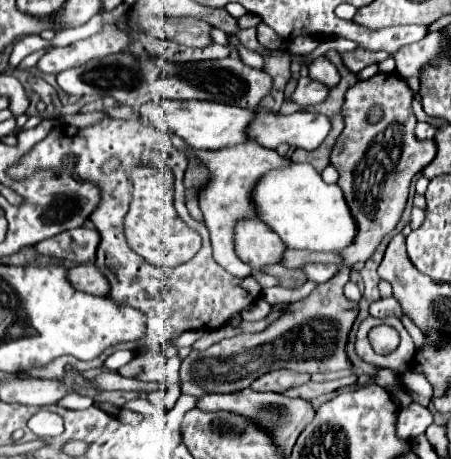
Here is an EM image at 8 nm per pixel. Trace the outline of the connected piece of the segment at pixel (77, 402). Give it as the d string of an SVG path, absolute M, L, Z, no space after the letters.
M73 393L73 395L65 395L57 405L65 407L65 409L87 409L87 407L91 407L91 399Z

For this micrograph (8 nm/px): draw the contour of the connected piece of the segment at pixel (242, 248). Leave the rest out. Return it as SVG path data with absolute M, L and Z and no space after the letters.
M243 219L235 227L235 241L237 241L237 255L257 273L263 271L265 265L281 263L283 253L287 249L263 221L259 219Z

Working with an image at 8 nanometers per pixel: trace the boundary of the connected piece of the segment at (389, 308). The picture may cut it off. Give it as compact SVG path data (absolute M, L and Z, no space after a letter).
M393 297L375 301L375 303L369 307L369 313L375 315L375 317L397 317L397 319L403 317L403 309L401 309L401 305L399 305Z

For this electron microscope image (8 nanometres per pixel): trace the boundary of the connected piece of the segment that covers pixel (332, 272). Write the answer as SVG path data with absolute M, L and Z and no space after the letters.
M313 263L313 265L305 265L303 267L303 271L307 273L307 277L311 279L311 281L315 281L315 283L325 283L325 281L329 281L331 277L335 277L337 275L337 265L333 265L333 263Z

